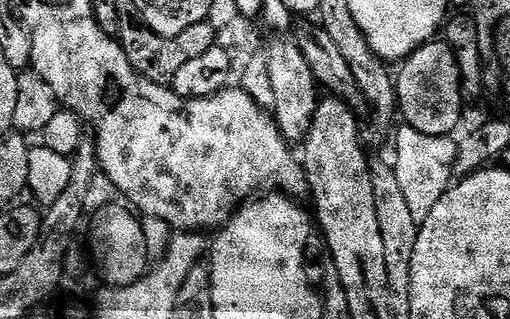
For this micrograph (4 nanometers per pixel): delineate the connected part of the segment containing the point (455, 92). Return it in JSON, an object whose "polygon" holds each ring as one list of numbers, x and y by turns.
{"polygon":[[433,41,419,47,403,60,404,67,395,76,398,111,403,122,420,133,430,135,453,134,452,127,460,123,460,70,452,48,444,41]]}

